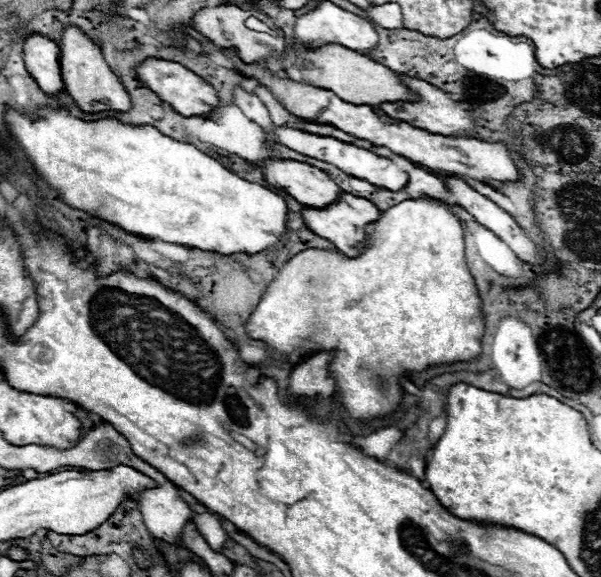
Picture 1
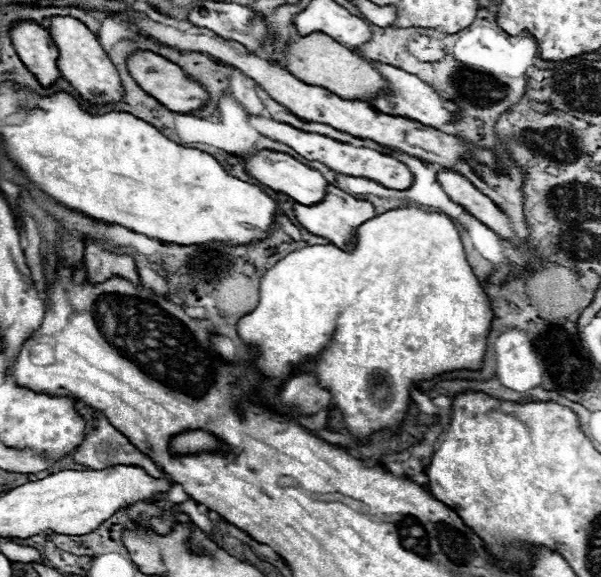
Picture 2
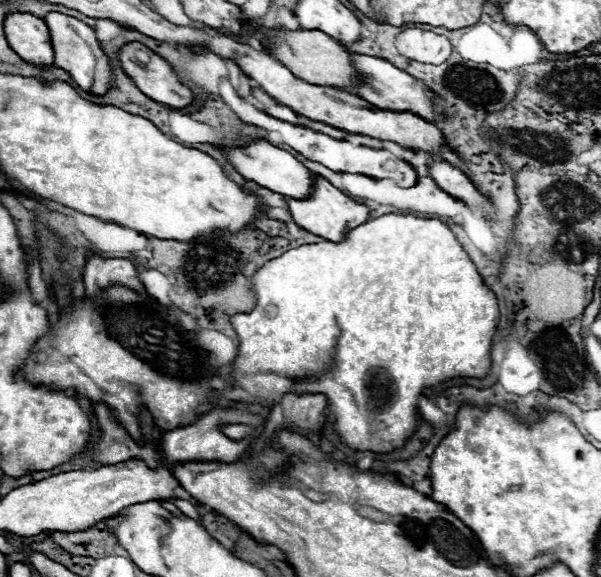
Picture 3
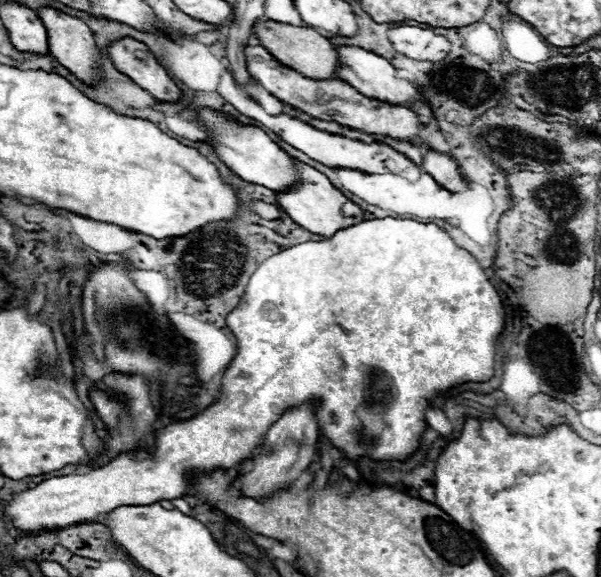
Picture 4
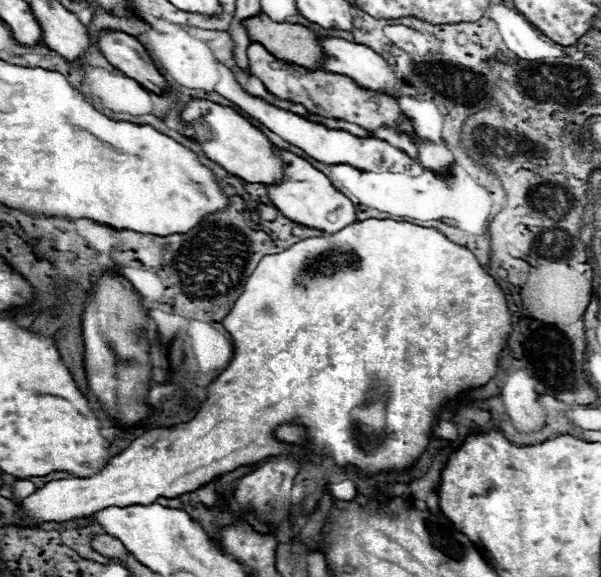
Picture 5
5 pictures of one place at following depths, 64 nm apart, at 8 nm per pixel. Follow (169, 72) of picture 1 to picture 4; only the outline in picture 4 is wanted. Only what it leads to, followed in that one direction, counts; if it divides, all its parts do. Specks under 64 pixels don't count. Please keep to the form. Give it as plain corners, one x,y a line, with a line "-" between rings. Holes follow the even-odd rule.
122,38
108,46
108,56
122,74
132,78
156,100
178,102
182,98
182,90
168,76
166,68
156,60
146,44
132,38

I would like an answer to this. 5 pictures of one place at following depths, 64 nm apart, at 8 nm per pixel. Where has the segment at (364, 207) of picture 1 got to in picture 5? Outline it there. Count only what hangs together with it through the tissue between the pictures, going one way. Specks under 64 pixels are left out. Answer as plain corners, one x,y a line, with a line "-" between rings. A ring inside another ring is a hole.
282,150
282,160
284,160
284,180
278,186
266,186
272,204
292,222
298,222
302,226
322,230
324,234
334,234
342,230
344,226
356,222
356,208
354,204
338,192
332,182
328,180
326,174
316,170
310,162
304,158

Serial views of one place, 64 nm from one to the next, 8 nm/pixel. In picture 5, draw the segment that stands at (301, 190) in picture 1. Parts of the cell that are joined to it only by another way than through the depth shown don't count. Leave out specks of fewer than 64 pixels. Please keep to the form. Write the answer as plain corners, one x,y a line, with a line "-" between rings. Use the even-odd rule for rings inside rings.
192,100
182,108
180,116
188,126
192,126
196,130
194,140
202,146
204,154
210,160
218,162
226,172
230,172
250,184
274,186
274,184
282,182
284,162
280,158
280,148
276,144
272,144
260,128
252,126
236,110
208,102
208,100

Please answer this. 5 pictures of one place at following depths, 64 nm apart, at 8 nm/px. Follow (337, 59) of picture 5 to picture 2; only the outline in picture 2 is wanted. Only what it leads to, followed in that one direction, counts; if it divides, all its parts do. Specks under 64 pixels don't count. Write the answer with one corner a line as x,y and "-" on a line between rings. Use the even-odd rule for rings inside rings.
374,62
374,66
378,66
380,74
390,82
392,86
392,94
390,96
382,96
378,100
372,100
372,106
384,114
390,114
390,116
402,116
402,118
410,118
410,120
416,120
424,126
430,126
430,128
436,128
440,130
444,124
452,122
454,120
454,112
450,112
448,108
444,108
444,100
440,98
440,94
428,86
426,82
422,82
418,76
414,74
408,74
404,70
398,70
394,66
386,66
386,64
380,64
380,62

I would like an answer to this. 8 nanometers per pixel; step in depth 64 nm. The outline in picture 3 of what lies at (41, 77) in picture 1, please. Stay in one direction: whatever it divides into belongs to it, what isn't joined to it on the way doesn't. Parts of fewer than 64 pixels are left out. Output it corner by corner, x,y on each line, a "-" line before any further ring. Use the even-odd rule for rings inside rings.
8,14
4,20
6,38
12,50
34,66
50,66
54,62
54,50
44,20
32,14

